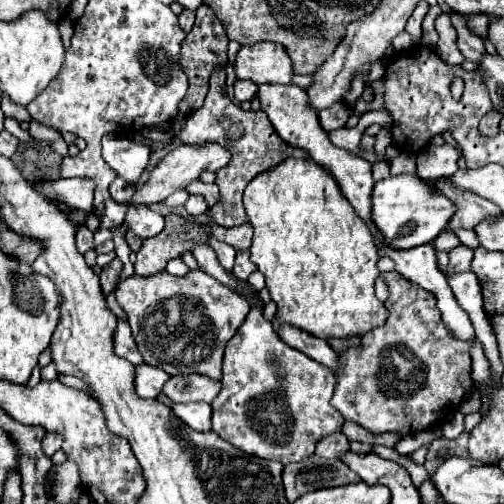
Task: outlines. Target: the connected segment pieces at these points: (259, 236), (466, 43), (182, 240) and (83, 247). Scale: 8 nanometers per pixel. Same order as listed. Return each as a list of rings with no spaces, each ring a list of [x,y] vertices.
[[[286,158],[282,160],[280,164],[276,164],[274,168],[270,168],[268,172],[262,172],[258,174],[244,190],[244,208],[246,208],[246,214],[248,214],[248,220],[254,228],[254,238],[252,238],[252,246],[250,246],[250,260],[258,266],[258,270],[266,276],[266,286],[270,290],[270,296],[272,300],[278,304],[278,320],[280,322],[286,322],[290,326],[296,326],[300,330],[306,330],[308,334],[314,334],[318,338],[328,338],[328,336],[334,336],[334,338],[346,338],[346,336],[362,336],[366,334],[368,330],[372,330],[374,326],[380,326],[382,320],[386,320],[386,308],[384,304],[374,296],[374,280],[378,278],[378,268],[376,268],[376,262],[378,262],[378,248],[374,246],[374,240],[372,240],[372,234],[368,230],[368,226],[358,218],[358,214],[354,212],[354,208],[350,206],[350,202],[344,198],[342,190],[340,190],[340,184],[334,182],[334,176],[324,170],[320,164],[316,164],[312,158]]]
[[[450,12],[450,22],[452,22],[452,26],[454,26],[456,34],[458,34],[456,44],[458,44],[458,50],[462,52],[462,56],[464,56],[464,60],[478,62],[478,58],[482,58],[482,54],[486,50],[484,50],[482,40],[474,32],[470,32],[470,28],[466,24],[466,16]]]
[[[166,214],[166,228],[142,242],[134,272],[142,276],[162,272],[168,260],[190,250],[194,242],[206,242],[206,236],[208,232],[200,224],[192,224],[178,214]]]
[[[78,226],[78,230],[76,230],[76,248],[78,248],[80,254],[84,254],[90,248],[94,248],[92,230],[88,226]]]

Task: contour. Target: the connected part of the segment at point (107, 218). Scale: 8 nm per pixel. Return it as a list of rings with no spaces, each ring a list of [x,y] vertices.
[[[112,198],[104,204],[104,216],[100,218],[100,224],[104,228],[112,228],[112,226],[120,226],[122,220],[124,220],[124,212],[126,212],[126,206],[114,202]]]

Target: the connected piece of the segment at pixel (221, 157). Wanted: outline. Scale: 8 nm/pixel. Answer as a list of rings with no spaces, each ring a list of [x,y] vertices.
[[[206,142],[202,146],[190,146],[184,144],[180,148],[176,148],[174,152],[168,152],[160,164],[154,168],[154,172],[150,174],[150,178],[144,182],[144,186],[140,190],[136,190],[134,194],[134,202],[136,204],[152,204],[152,202],[164,202],[172,192],[176,190],[184,190],[188,184],[200,180],[202,172],[218,172],[220,168],[224,168],[230,162],[232,154],[230,150],[226,150],[224,146],[216,144],[216,142]]]

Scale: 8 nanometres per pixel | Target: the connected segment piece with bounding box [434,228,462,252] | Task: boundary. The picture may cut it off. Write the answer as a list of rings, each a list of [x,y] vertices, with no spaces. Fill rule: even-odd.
[[[448,228],[434,240],[436,250],[444,250],[444,252],[450,252],[451,249],[459,245],[462,245],[462,242],[452,232],[448,232]]]

